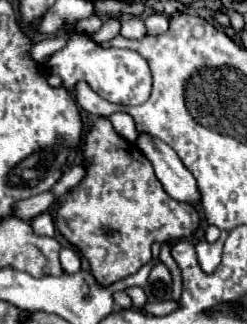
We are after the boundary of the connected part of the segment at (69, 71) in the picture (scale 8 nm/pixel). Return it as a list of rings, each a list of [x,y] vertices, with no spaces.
[[[68,33],[64,49],[48,57],[46,69],[48,73],[54,73],[62,79],[62,87],[66,91],[74,91],[76,85],[84,81],[100,97],[118,105],[142,105],[152,91],[152,75],[148,63],[136,51],[102,47],[86,33]]]

